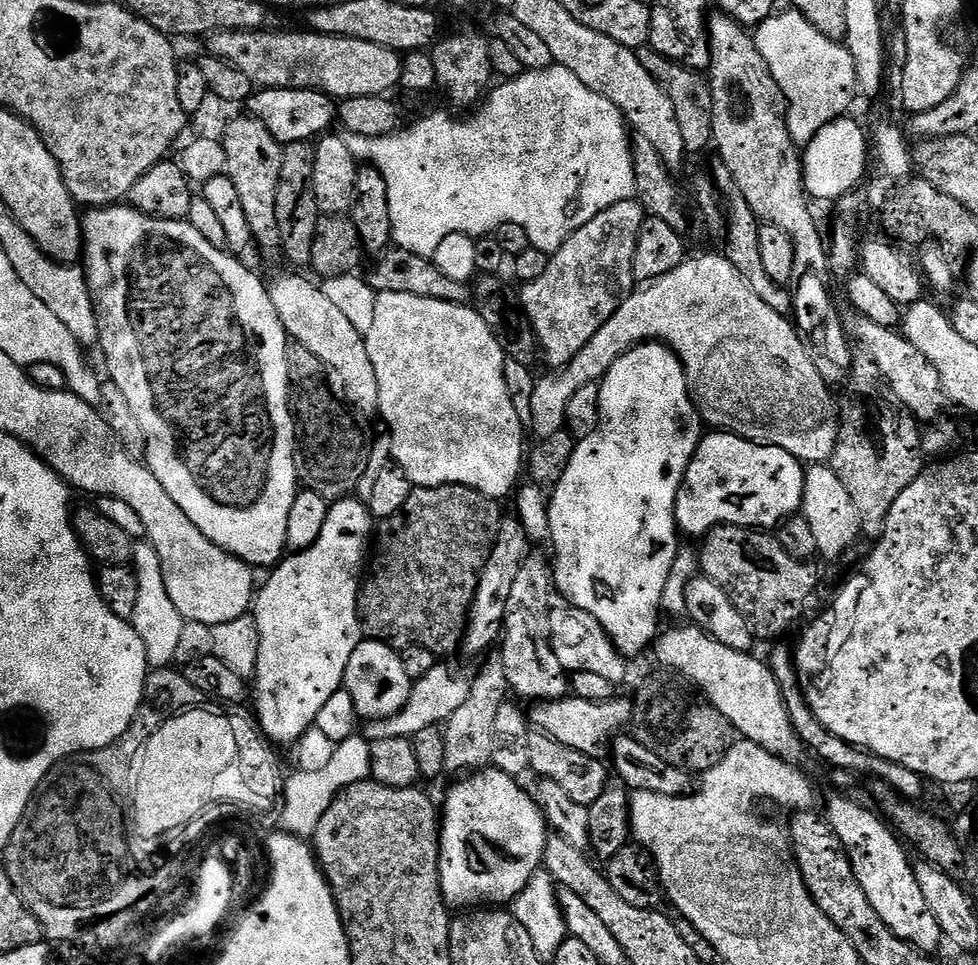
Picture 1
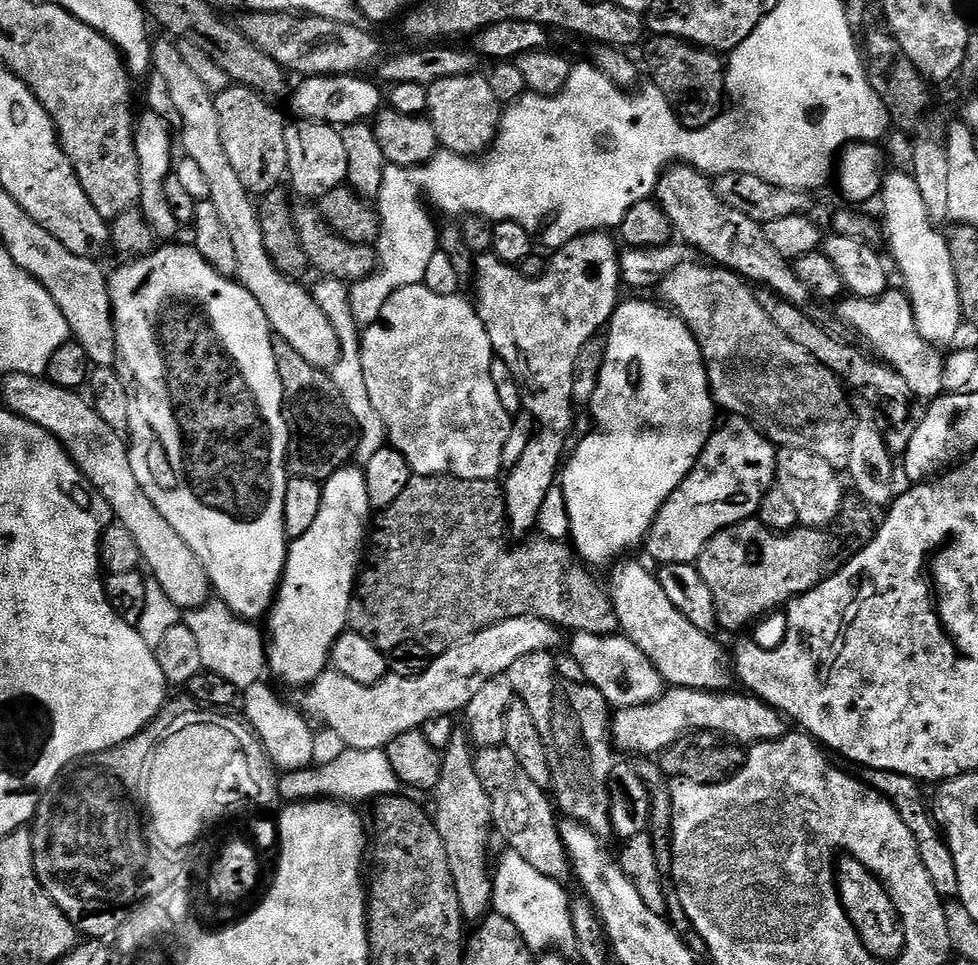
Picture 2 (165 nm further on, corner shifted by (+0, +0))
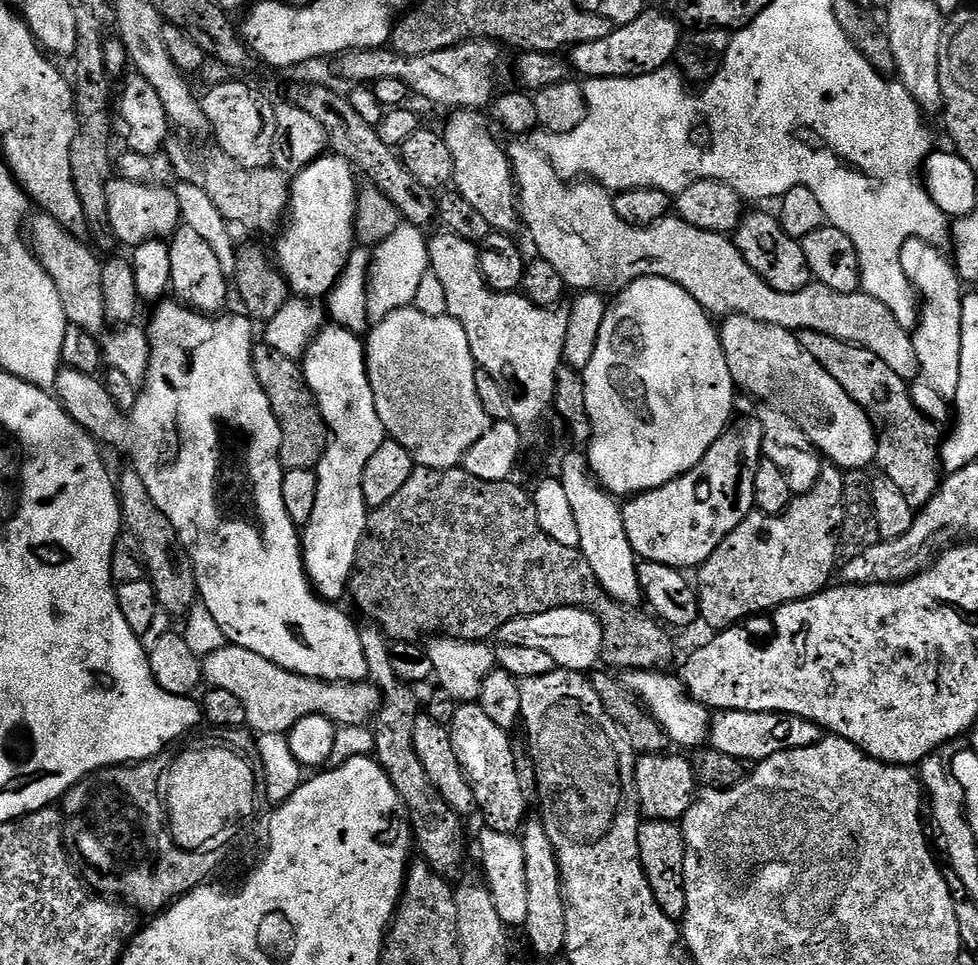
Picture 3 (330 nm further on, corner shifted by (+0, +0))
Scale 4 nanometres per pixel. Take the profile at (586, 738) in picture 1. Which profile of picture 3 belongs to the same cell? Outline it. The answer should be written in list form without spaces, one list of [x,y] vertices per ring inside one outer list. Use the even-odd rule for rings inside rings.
[[[724,710],[712,721],[711,747],[730,754],[741,762],[759,762],[786,750],[798,750],[811,744],[819,744],[822,729],[811,720],[785,712],[734,712]]]

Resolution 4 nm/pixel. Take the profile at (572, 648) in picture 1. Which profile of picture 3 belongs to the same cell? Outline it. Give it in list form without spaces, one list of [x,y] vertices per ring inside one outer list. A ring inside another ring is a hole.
[[[664,670],[654,672],[630,672],[625,671],[622,676],[622,682],[628,687],[628,691],[636,695],[636,699],[651,712],[662,726],[662,730],[668,735],[669,741],[676,744],[680,750],[695,750],[701,746],[707,745],[712,731],[713,713],[709,708],[693,700],[688,695],[683,683],[676,680]]]

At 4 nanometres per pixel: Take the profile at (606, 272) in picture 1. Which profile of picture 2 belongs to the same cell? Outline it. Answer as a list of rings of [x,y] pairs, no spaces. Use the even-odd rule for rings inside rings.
[[[604,230],[582,232],[575,236],[566,246],[555,249],[547,261],[544,272],[531,280],[520,273],[519,267],[504,264],[491,254],[480,254],[474,260],[474,307],[482,318],[482,326],[486,326],[486,334],[492,343],[494,356],[506,362],[520,388],[523,411],[532,415],[535,431],[532,433],[530,446],[526,446],[522,458],[516,465],[507,469],[502,480],[504,501],[508,526],[517,537],[528,538],[531,532],[537,531],[538,510],[546,502],[546,494],[557,487],[562,465],[566,460],[564,447],[568,444],[568,435],[572,432],[572,395],[574,394],[574,362],[578,362],[578,354],[586,342],[597,339],[599,330],[607,329],[612,315],[621,303],[620,274],[621,249],[616,249],[617,241],[611,240]]]

